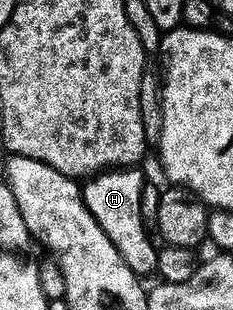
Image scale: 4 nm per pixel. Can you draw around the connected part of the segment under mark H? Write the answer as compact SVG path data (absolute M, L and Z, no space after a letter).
M111 169L106 173L96 174L82 188L83 203L89 213L113 241L129 269L140 277L151 274L154 276L158 272L159 257L157 246L155 247L156 240L153 235L151 240L151 235L147 232L148 220L144 219L141 213L141 193L144 186L145 180L139 169Z

